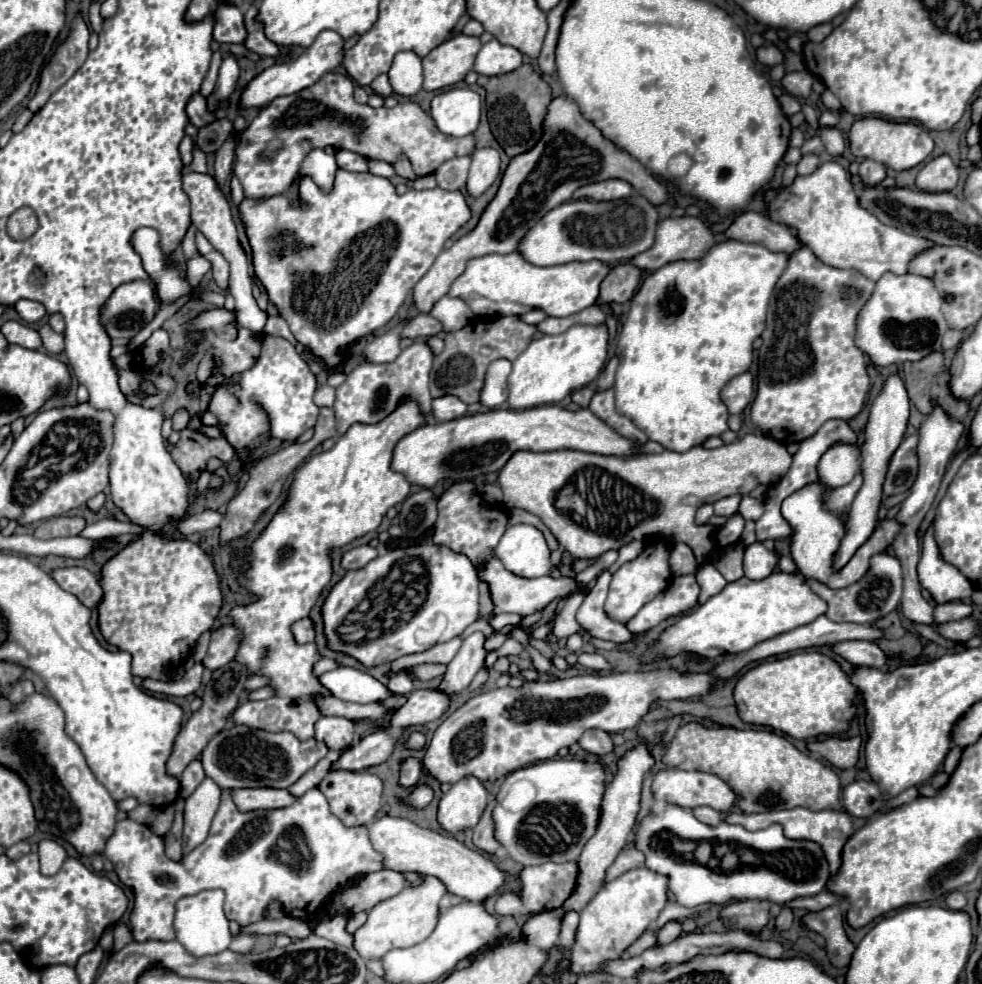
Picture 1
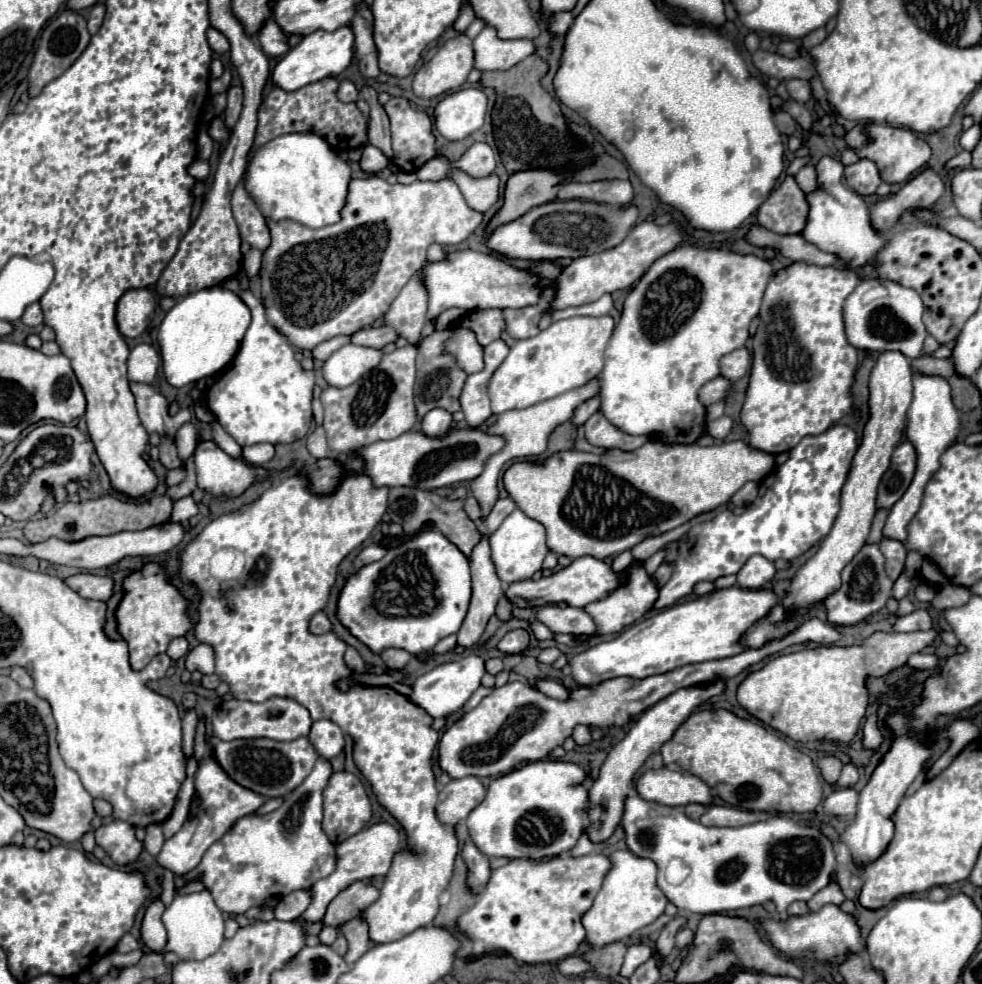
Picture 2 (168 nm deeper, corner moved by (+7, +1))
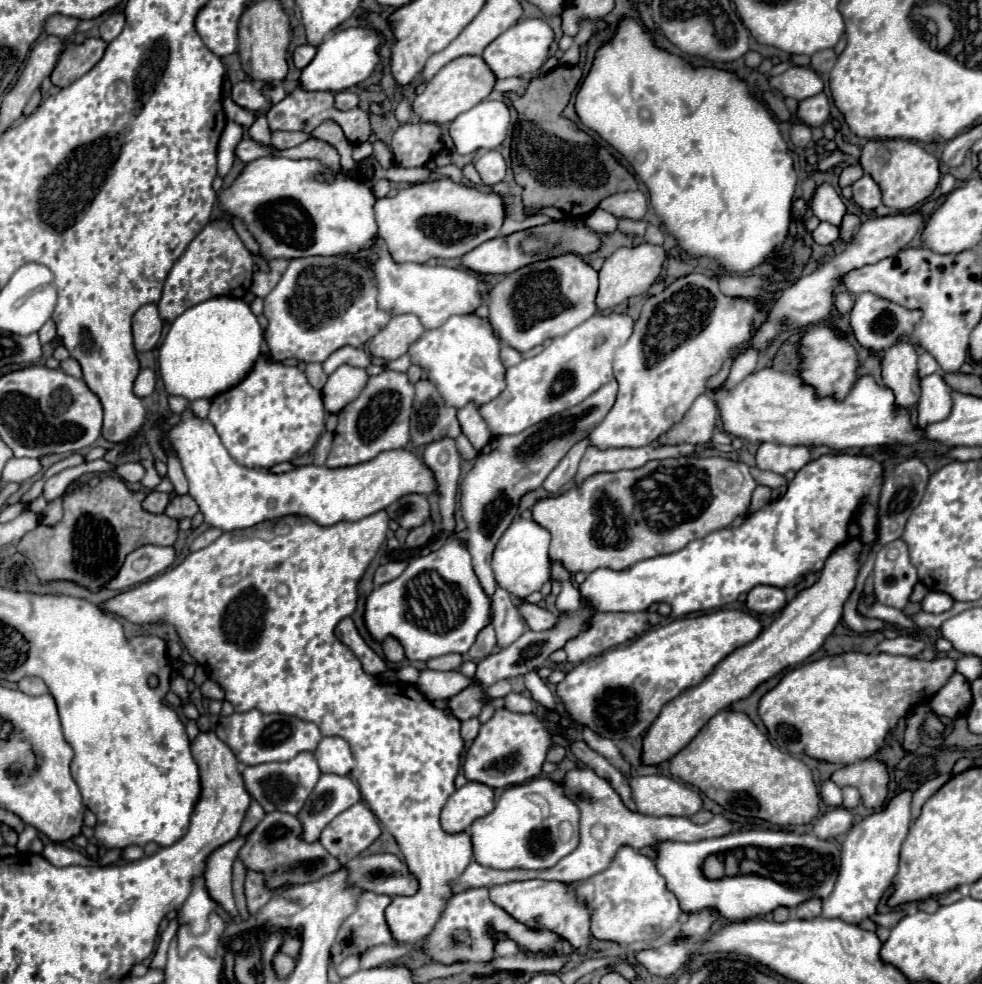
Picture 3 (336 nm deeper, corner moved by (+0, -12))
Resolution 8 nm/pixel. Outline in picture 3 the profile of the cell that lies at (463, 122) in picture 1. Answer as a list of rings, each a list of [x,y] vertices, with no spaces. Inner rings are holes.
[[[484,100],[450,124],[450,136],[460,154],[472,154],[480,148],[498,148],[508,134],[508,126],[508,106],[500,100]]]

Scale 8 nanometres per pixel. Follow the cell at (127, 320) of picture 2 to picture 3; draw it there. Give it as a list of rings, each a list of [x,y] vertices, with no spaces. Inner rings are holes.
[[[144,304],[132,320],[134,346],[138,352],[152,350],[162,336],[162,320],[158,316],[156,304]]]

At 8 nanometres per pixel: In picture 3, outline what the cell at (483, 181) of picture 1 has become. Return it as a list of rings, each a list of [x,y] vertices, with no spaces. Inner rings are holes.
[[[498,150],[484,152],[480,158],[476,158],[474,166],[486,186],[494,186],[502,182],[506,176],[506,162]]]

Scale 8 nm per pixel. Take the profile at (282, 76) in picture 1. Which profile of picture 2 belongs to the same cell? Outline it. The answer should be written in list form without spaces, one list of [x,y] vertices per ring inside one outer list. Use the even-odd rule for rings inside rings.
[[[339,27],[333,33],[327,31],[315,31],[307,37],[303,37],[303,41],[293,47],[273,69],[271,73],[271,81],[275,87],[283,89],[283,91],[297,91],[309,83],[315,83],[319,79],[325,77],[335,77],[341,71],[345,71],[351,65],[351,57],[353,55],[353,31],[349,27]]]

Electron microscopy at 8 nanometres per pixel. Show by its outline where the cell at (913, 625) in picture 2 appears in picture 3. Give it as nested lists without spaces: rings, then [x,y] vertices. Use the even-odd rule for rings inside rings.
[[[898,636],[894,640],[882,640],[876,646],[876,652],[886,652],[886,654],[896,654],[896,656],[916,656],[920,654],[924,644],[912,636]]]

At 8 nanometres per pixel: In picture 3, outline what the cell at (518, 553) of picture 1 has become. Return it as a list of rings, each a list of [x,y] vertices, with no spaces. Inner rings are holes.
[[[516,518],[498,540],[492,554],[492,570],[498,586],[522,598],[540,590],[542,584],[550,580],[548,544],[550,544],[550,532],[546,528],[542,528],[534,520]]]

